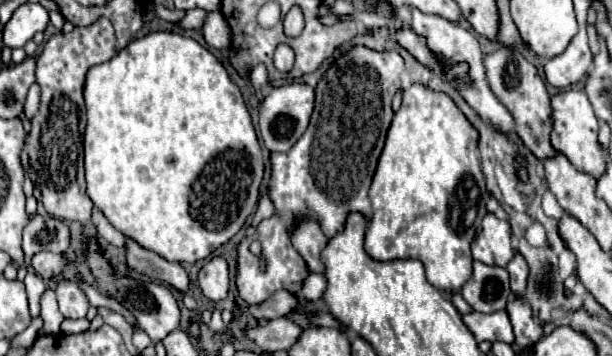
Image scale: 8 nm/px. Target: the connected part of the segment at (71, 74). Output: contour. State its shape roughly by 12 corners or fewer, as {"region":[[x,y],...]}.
{"region":[[107,18],[53,34],[23,150],[45,210],[87,224],[83,84],[115,56]]}

